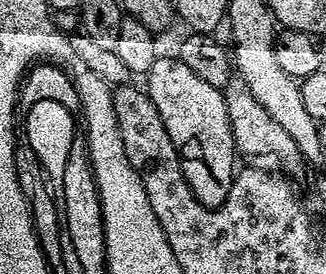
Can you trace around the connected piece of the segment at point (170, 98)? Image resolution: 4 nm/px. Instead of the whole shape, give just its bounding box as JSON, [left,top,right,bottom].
[145,55,237,208]

